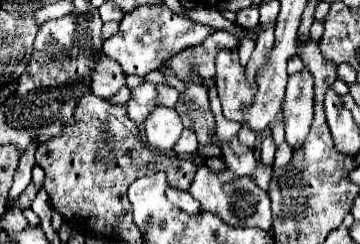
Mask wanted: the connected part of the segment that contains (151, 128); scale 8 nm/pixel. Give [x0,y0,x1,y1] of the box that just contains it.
[144,107,182,151]

